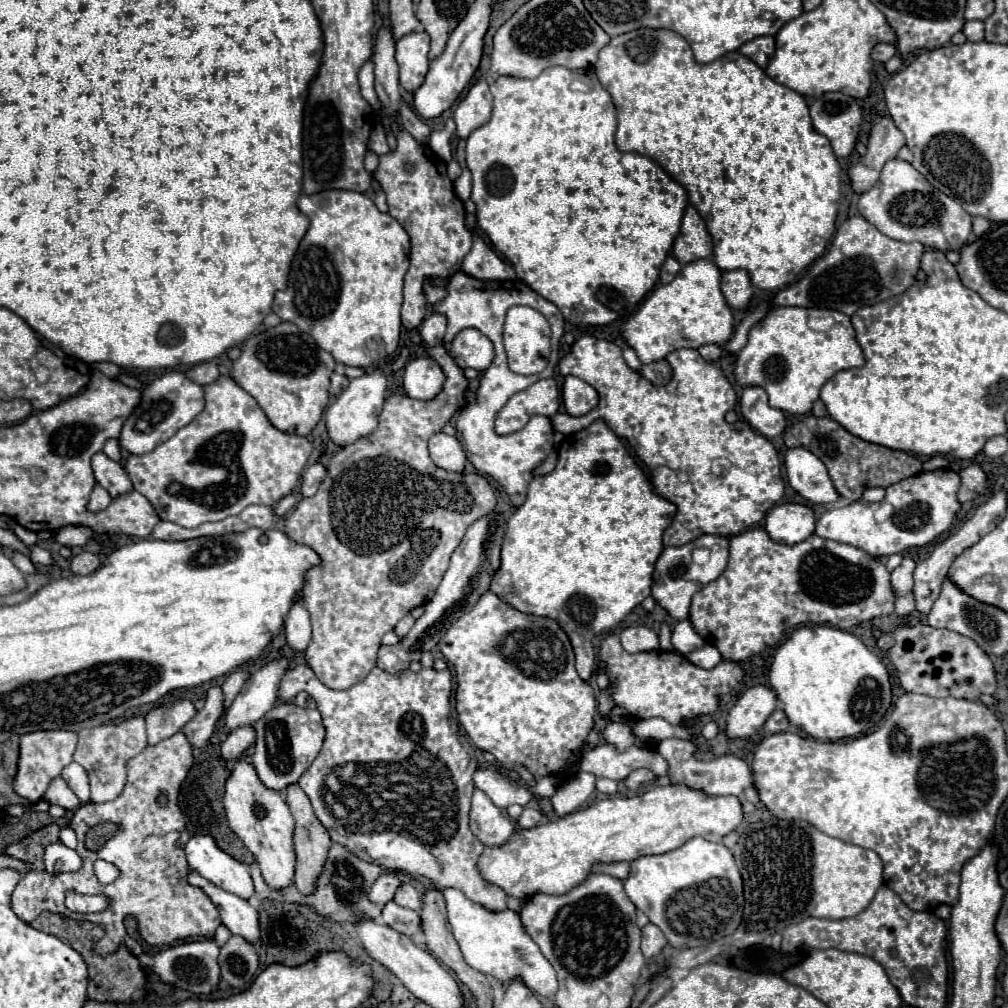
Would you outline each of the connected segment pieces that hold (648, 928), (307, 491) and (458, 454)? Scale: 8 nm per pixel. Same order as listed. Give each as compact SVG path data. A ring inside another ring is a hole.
M646 924L642 928L642 954L646 958L654 958L662 952L664 946L666 946L666 936L662 934L662 930L658 930L658 926L654 924Z
M320 462L308 466L306 472L304 472L304 476L302 476L302 496L304 498L314 496L316 490L318 490L318 486L320 486L320 482L324 478L326 478L326 468Z
M436 432L428 440L430 458L438 468L444 468L448 472L462 472L466 464L466 454L462 444L444 432Z

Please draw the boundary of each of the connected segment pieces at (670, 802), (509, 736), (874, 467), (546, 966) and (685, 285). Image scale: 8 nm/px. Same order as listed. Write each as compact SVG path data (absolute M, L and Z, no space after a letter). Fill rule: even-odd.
M656 786L642 796L632 798L606 798L600 800L584 810L566 814L558 820L534 826L534 828L518 828L502 846L486 846L480 860L478 860L478 872L484 878L484 882L500 886L508 896L516 898L530 898L534 894L552 894L562 896L568 894L574 886L584 882L594 864L606 864L606 862L632 862L642 856L650 854L664 854L670 850L680 848L684 842L688 842L694 836L702 836L710 842L720 842L726 834L736 830L736 826L742 822L742 808L736 796L708 796L698 790L690 790L686 786Z
M486 592L470 612L454 620L438 648L456 670L458 720L476 748L494 754L504 764L524 764L536 778L566 774L566 766L578 762L582 744L594 728L596 696L590 684L578 676L570 640L556 620L522 614Z
M806 416L800 422L800 434L798 434L798 422L796 422L794 426L790 426L784 432L784 444L786 444L786 448L802 446L802 448L810 450L812 454L816 454L826 464L838 494L850 502L860 500L862 492L866 488L874 488L874 486L888 488L894 482L900 482L904 478L910 478L914 474L922 472L922 458L918 458L914 454L890 450L890 448L884 448L878 444L864 442L864 440L852 436L848 430L844 430L838 422L834 422L828 416L824 416L824 418ZM818 436L828 436L828 438L818 438Z
M442 888L442 894L446 898L452 932L460 944L464 960L472 968L490 974L500 982L510 982L514 978L520 978L530 990L538 992L540 996L556 994L558 990L556 972L550 966L550 962L544 958L544 954L538 950L538 944L526 934L526 928L522 926L518 912L488 910L482 904L468 900L456 888Z
M710 260L686 264L678 276L662 286L656 286L638 310L620 326L624 342L636 350L642 364L666 358L678 348L700 348L704 344L722 346L734 332L734 316L720 290L722 272Z

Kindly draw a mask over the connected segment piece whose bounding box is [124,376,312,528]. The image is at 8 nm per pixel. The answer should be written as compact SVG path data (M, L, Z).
M220 376L216 382L204 386L206 408L188 426L180 428L170 440L162 442L154 452L134 456L124 462L134 490L144 494L162 520L174 522L184 528L194 528L204 522L224 520L240 514L250 504L274 506L280 498L290 494L312 454L312 444L304 436L292 436L276 430L258 402L242 390L232 378Z

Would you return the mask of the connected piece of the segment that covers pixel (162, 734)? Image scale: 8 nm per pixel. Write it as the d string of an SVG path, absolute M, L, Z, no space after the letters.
M180 700L170 706L158 706L146 714L148 744L158 744L164 738L174 736L184 728L188 720L196 714L190 700Z

